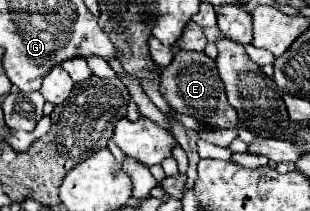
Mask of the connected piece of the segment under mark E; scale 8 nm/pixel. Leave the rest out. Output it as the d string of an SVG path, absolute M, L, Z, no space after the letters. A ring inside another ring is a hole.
M180 50L170 62L170 66L160 68L160 92L174 110L194 116L202 124L218 128L236 128L238 116L226 98L224 84L216 70L216 62L204 52Z

